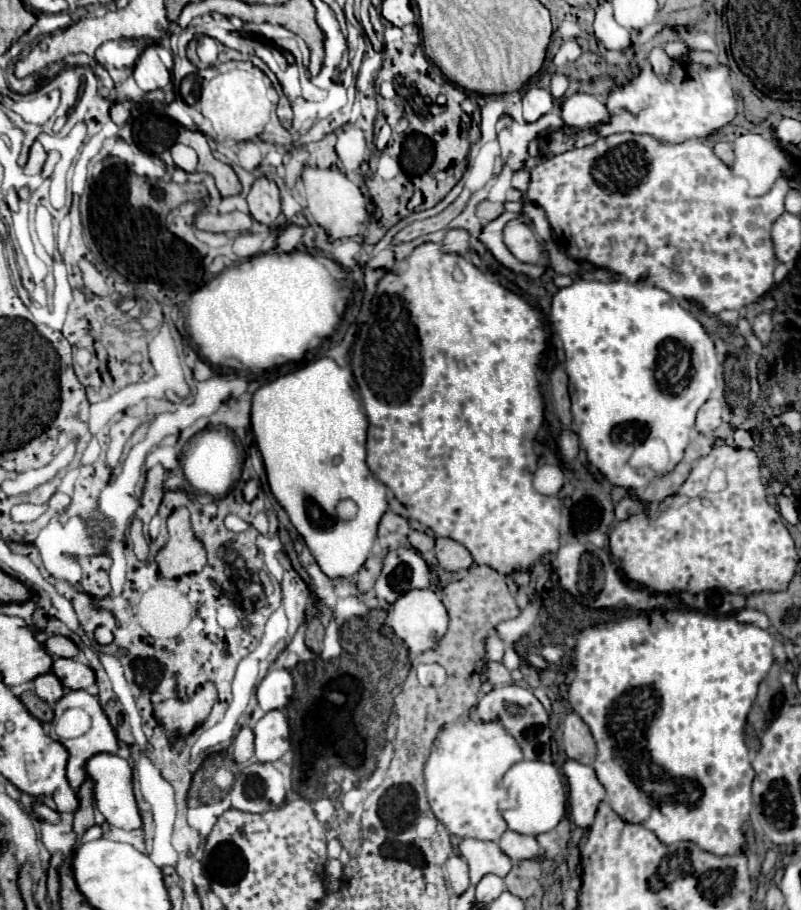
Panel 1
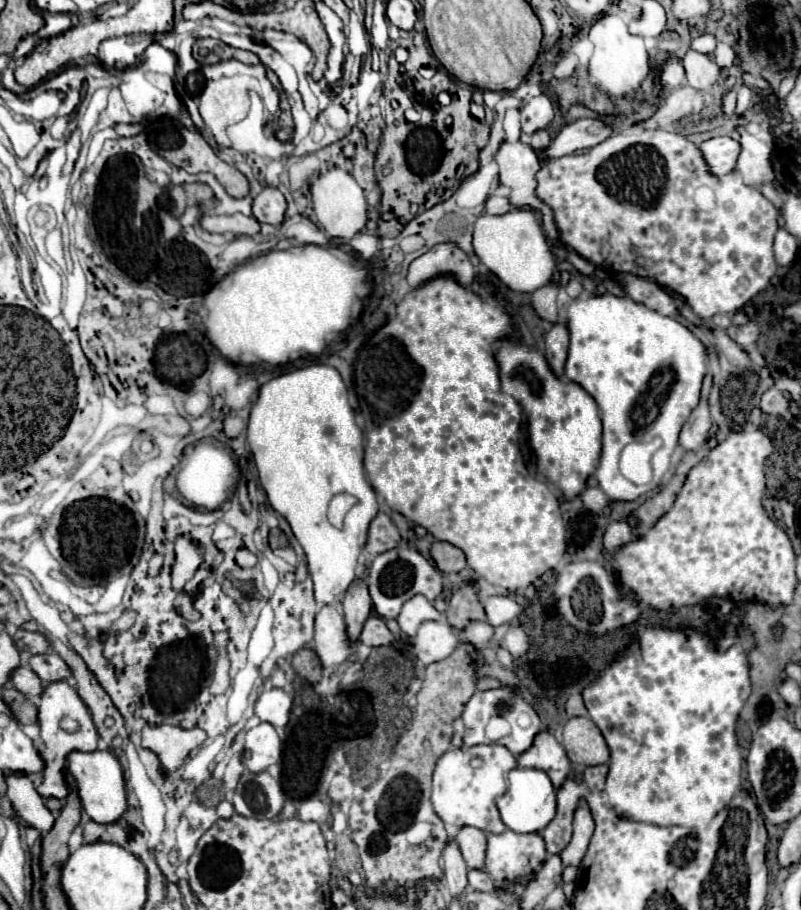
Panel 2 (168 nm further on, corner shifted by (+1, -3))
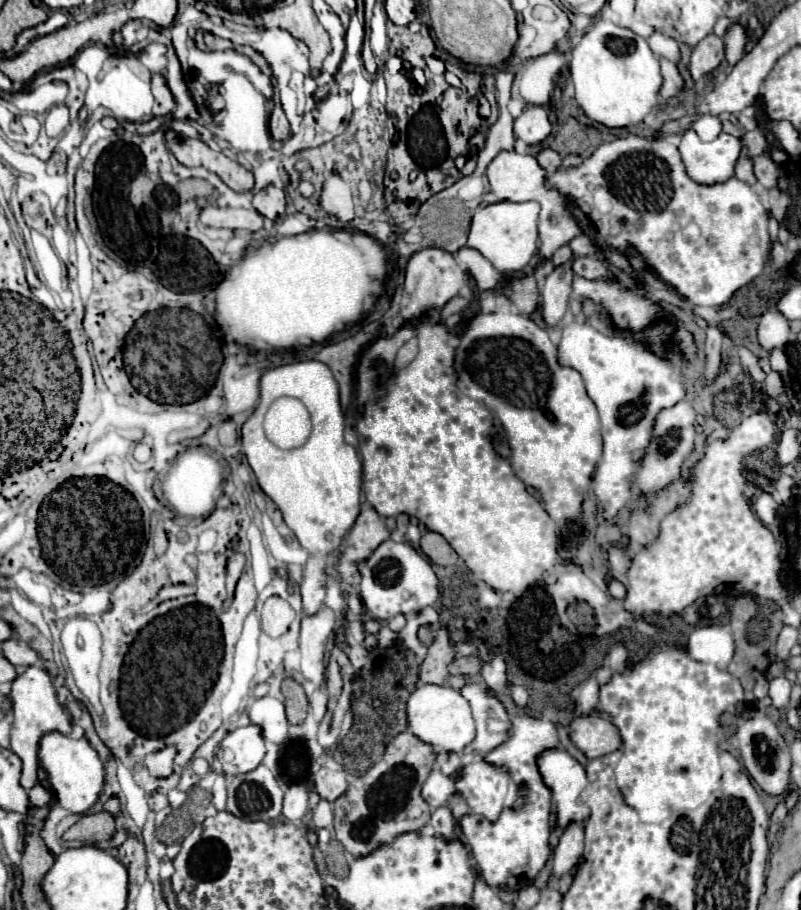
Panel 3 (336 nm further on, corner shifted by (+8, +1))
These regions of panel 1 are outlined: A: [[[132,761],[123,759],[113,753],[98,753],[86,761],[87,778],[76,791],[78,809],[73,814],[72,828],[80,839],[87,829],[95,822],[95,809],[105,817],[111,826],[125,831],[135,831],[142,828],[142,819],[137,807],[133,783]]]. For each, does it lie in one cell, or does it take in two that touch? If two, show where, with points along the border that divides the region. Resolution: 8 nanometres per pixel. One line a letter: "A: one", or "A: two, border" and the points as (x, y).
A: two, border (87, 778), (93, 783), (92, 794), (93, 806), (95, 808)

